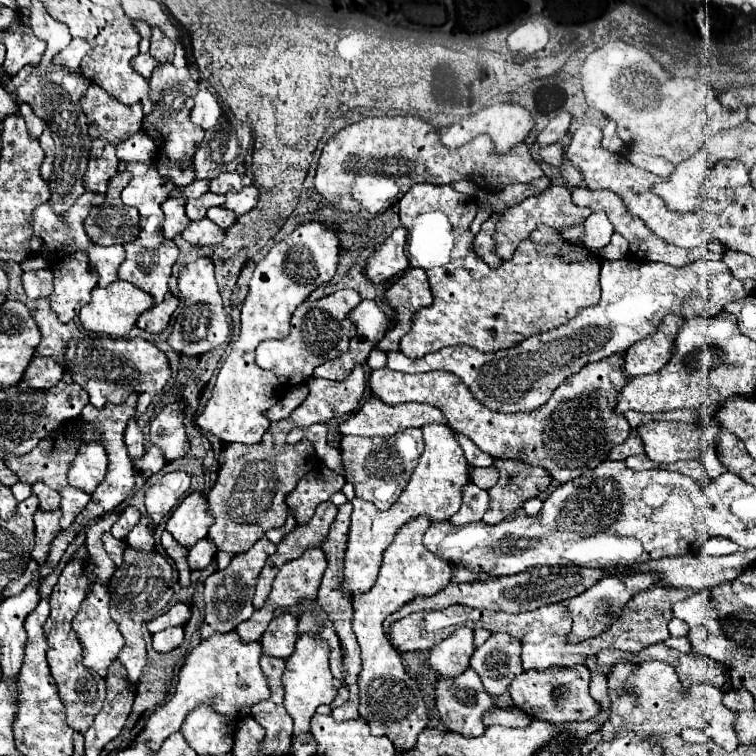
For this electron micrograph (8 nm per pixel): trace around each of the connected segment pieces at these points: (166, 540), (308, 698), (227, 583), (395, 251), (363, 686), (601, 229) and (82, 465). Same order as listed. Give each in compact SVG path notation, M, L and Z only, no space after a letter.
M167 531L161 537L161 545L167 551L167 555L175 561L175 567L179 571L179 583L181 585L189 585L189 573L191 573L191 569L187 565L187 549L183 549Z
M309 613L303 619L299 619L299 639L295 643L293 655L285 659L285 673L283 673L283 687L285 687L285 709L295 721L293 735L295 739L307 743L309 741L309 721L315 715L315 709L323 703L331 703L337 697L335 687L331 685L331 671L329 671L329 647L323 641L317 641L307 631L319 631L321 617L317 613Z
M267 537L259 539L249 551L245 551L243 555L237 555L231 559L231 563L227 565L227 569L223 571L215 571L213 575L207 577L205 581L205 621L199 629L201 639L209 639L213 633L229 633L233 631L239 623L247 621L255 607L253 607L253 591L255 591L255 583L257 577L267 561L269 555L273 555L277 551L277 545L271 543Z
M403 227L395 229L387 241L379 247L379 251L373 253L373 257L365 263L365 277L379 285L383 281L389 281L393 275L401 275L409 267L409 259L405 255L405 243L407 243L407 231Z
M419 515L411 519L411 523L405 523L385 551L379 577L371 591L355 595L353 599L353 633L357 635L357 641L361 645L359 715L369 723L373 735L391 737L397 751L415 747L417 735L427 727L429 717L417 683L407 675L399 651L391 647L381 625L407 601L415 597L435 595L451 581L451 567L423 547L423 533L429 525L431 519L427 519L427 515Z
M604 211L591 213L584 221L583 245L591 249L601 249L610 242L614 228Z
M83 443L79 453L71 461L67 481L71 487L83 489L85 493L93 493L95 487L103 481L107 471L107 455L101 443Z

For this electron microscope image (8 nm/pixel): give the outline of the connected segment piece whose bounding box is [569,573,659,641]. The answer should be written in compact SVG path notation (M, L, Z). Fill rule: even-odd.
M629 573L629 575L605 575L599 579L593 587L583 591L581 595L573 597L569 601L569 611L573 617L573 631L569 635L569 641L585 641L589 637L601 635L611 623L621 615L627 601L631 601L637 593L647 591L649 587L657 585L659 573Z

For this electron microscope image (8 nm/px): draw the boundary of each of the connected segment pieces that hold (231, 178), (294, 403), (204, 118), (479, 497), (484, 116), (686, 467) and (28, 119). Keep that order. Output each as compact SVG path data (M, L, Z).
M223 173L211 181L213 193L229 193L229 191L241 191L241 177L239 173Z
M298 385L295 386L287 397L283 397L279 403L275 403L269 411L267 411L267 419L269 421L281 421L285 417L291 415L291 411L294 411L307 397L309 393L307 386Z
M201 87L199 93L195 95L195 105L193 105L193 111L191 111L191 121L203 129L211 129L217 125L221 117L221 105L217 103L215 95Z
M467 483L463 489L463 503L461 509L449 519L453 525L467 525L467 523L477 523L485 515L489 507L489 495L487 491L479 489L473 483Z
M497 103L497 105L491 105L491 107L483 109L483 111L479 111L477 115L471 115L467 119L455 123L455 125L443 127L441 129L441 143L445 147L461 147L461 145L469 143L471 139L475 139L477 135L485 133L485 135L489 135L493 139L493 143L497 147L495 149L497 153L507 153L513 145L521 143L527 137L527 133L533 129L533 123L535 121L531 119L531 113L525 107L521 107L517 103Z
M677 461L671 465L663 465L663 469L671 469L671 471L679 471L695 481L707 481L709 477L703 475L703 465L699 461Z
M21 103L21 105L19 105L19 113L23 115L23 119L25 119L25 123L27 123L29 135L31 135L33 139L39 139L41 133L43 133L43 129L45 129L45 123L33 113L31 105L27 105L27 103Z

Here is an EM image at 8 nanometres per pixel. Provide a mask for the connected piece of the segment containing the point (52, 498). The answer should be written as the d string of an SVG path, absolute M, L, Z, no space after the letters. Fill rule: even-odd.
M35 483L31 485L31 491L39 497L39 507L43 511L53 511L59 509L59 493L49 489L45 483Z

